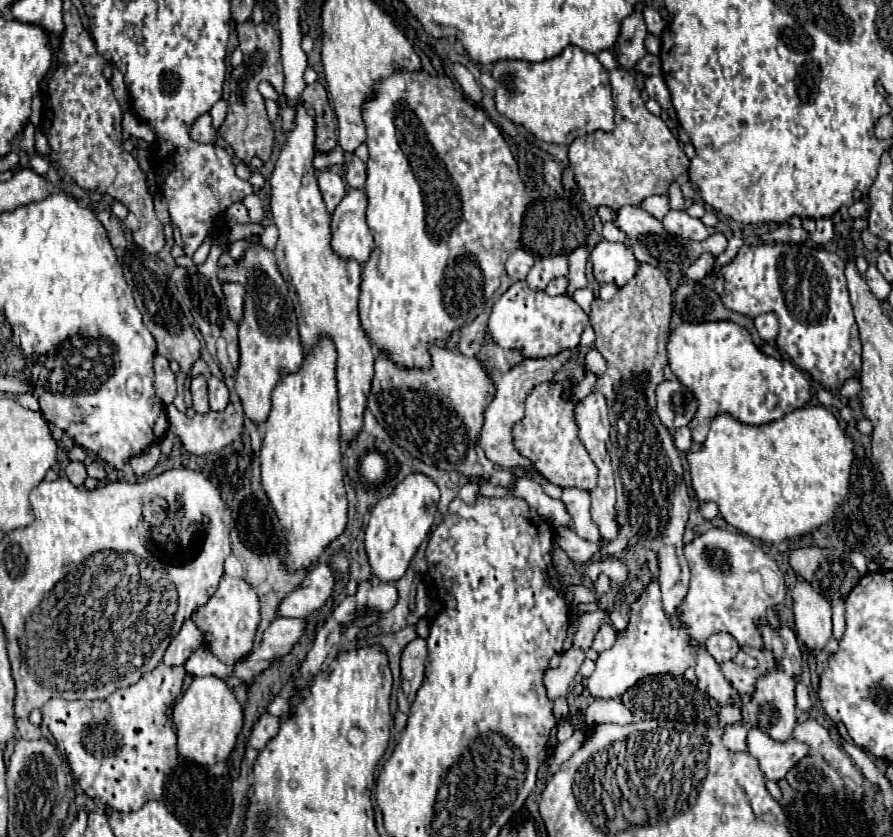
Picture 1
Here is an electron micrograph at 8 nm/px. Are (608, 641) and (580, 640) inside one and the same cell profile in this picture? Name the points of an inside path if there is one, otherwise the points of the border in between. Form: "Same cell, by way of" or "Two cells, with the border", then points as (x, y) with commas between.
Two cells, with the border (592, 647), (594, 638), (596, 637), (598, 630), (600, 630), (600, 628), (602, 628), (602, 626), (604, 624), (607, 624), (609, 621)

